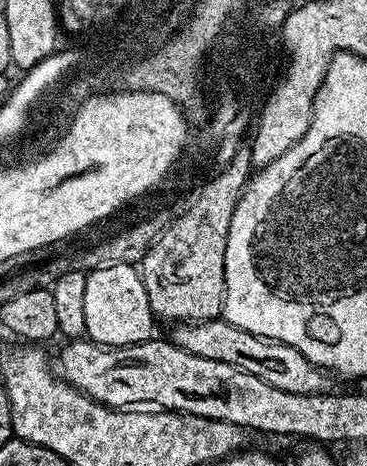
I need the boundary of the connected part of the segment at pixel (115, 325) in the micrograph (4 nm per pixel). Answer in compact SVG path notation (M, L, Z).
M134 265L101 266L87 274L85 328L88 339L101 346L132 346L148 341L155 325L149 296L145 296L145 284Z

